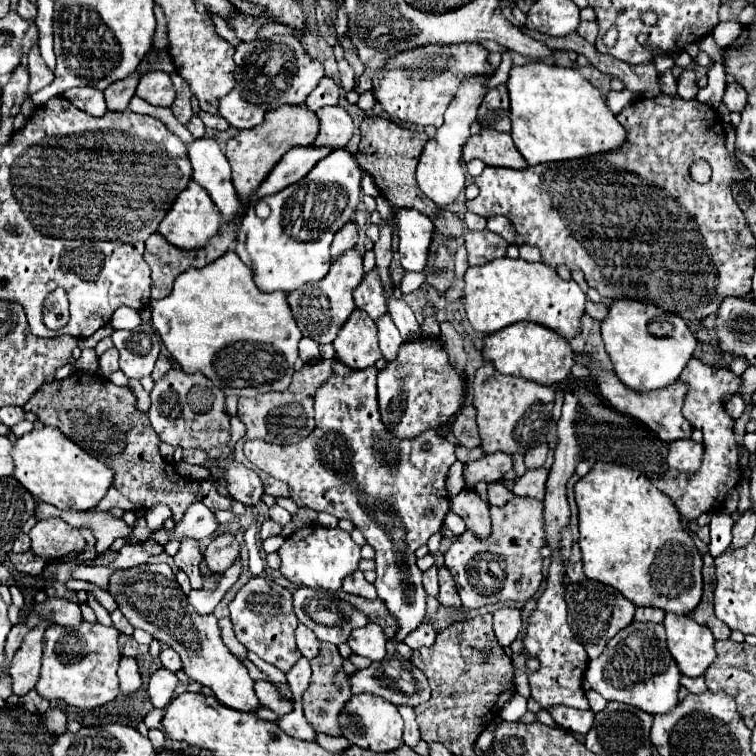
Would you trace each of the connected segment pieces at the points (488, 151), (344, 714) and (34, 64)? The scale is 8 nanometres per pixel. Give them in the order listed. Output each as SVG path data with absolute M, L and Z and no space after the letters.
M483 129L481 133L469 137L469 141L463 147L463 159L481 159L485 165L493 167L509 167L509 169L525 169L527 163L521 159L521 153L517 151L513 139L509 133L489 131Z
M359 693L353 695L339 715L339 727L345 739L349 739L351 745L375 751L375 753L387 753L403 745L401 733L403 733L403 719L397 715L397 707L381 697L375 697L371 693Z
M35 45L31 51L29 51L29 75L31 75L31 83L29 83L29 95L47 87L51 81L53 81L53 73L49 71L49 67L45 65L41 53L39 53L39 47Z

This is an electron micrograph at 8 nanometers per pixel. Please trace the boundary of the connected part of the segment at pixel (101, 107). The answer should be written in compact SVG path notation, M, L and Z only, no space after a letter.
M77 87L77 89L69 89L65 93L65 97L75 105L79 107L81 111L93 115L93 117L99 117L99 115L105 115L107 111L107 105L105 105L105 99L103 99L103 91L95 89L95 87Z

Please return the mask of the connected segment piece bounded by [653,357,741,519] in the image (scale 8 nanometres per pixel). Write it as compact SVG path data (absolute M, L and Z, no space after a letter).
M691 359L685 365L685 371L679 377L683 383L689 385L689 393L685 397L683 413L687 415L689 423L703 431L705 437L705 455L701 461L699 471L695 473L681 473L669 469L663 477L653 481L655 487L659 487L661 493L665 493L677 507L677 511L685 519L697 519L701 513L715 511L725 501L727 493L737 485L741 471L739 471L739 445L733 431L733 419L725 411L725 405L721 401L723 395L735 393L741 385L741 377L735 377L727 367L715 369L709 365L703 365L699 359Z

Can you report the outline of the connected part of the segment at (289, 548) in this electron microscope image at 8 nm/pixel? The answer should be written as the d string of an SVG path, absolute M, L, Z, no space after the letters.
M309 525L297 529L293 535L285 539L281 549L277 551L281 557L281 575L297 587L313 587L313 589L329 589L337 591L347 575L359 569L361 547L351 539L347 531L327 529L321 525Z

